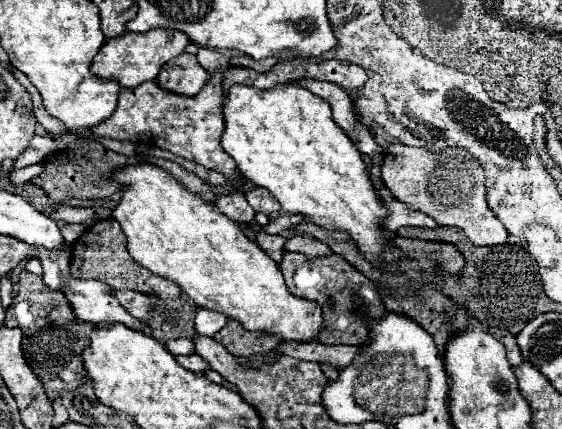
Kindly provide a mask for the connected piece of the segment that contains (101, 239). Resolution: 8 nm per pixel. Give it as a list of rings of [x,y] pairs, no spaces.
[[[100,219],[80,235],[80,239],[74,243],[74,249],[72,249],[70,273],[74,279],[96,279],[114,287],[128,287],[134,291],[156,293],[156,295],[162,295],[162,301],[174,301],[182,297],[182,291],[176,283],[148,273],[146,269],[142,269],[142,265],[138,265],[128,255],[126,237],[116,219]]]

